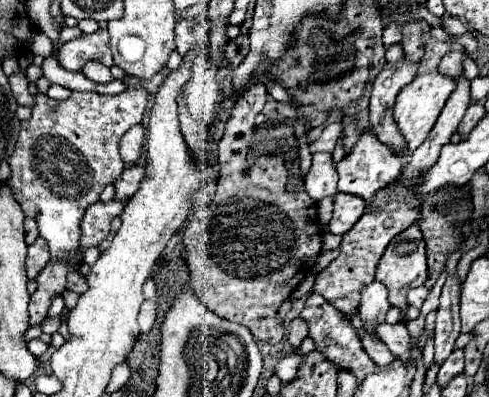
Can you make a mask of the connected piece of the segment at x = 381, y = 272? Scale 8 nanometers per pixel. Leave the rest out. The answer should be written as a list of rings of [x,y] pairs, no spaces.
[[[417,225],[407,227],[407,231],[401,231],[399,235],[395,235],[395,239],[391,239],[391,243],[387,245],[387,249],[377,265],[375,279],[381,281],[389,289],[391,305],[395,305],[399,309],[407,307],[407,291],[423,285],[427,281],[426,244]]]

